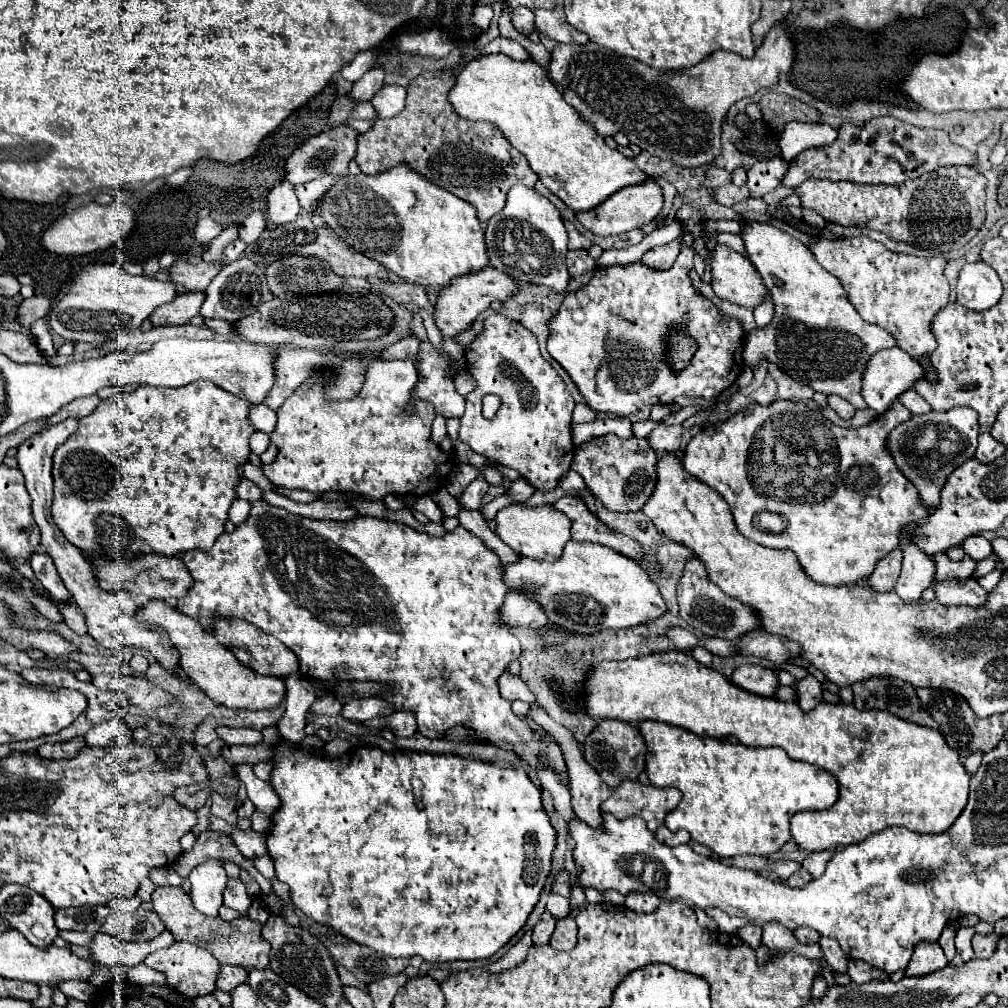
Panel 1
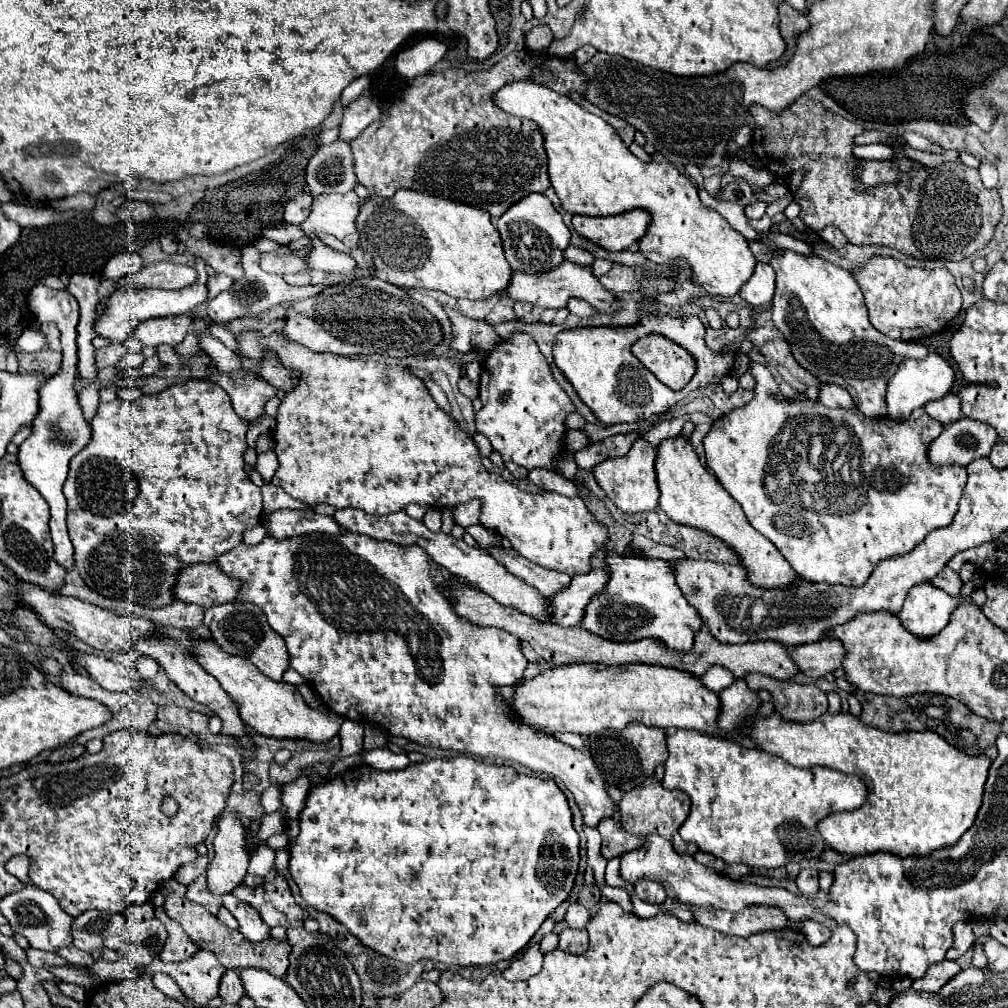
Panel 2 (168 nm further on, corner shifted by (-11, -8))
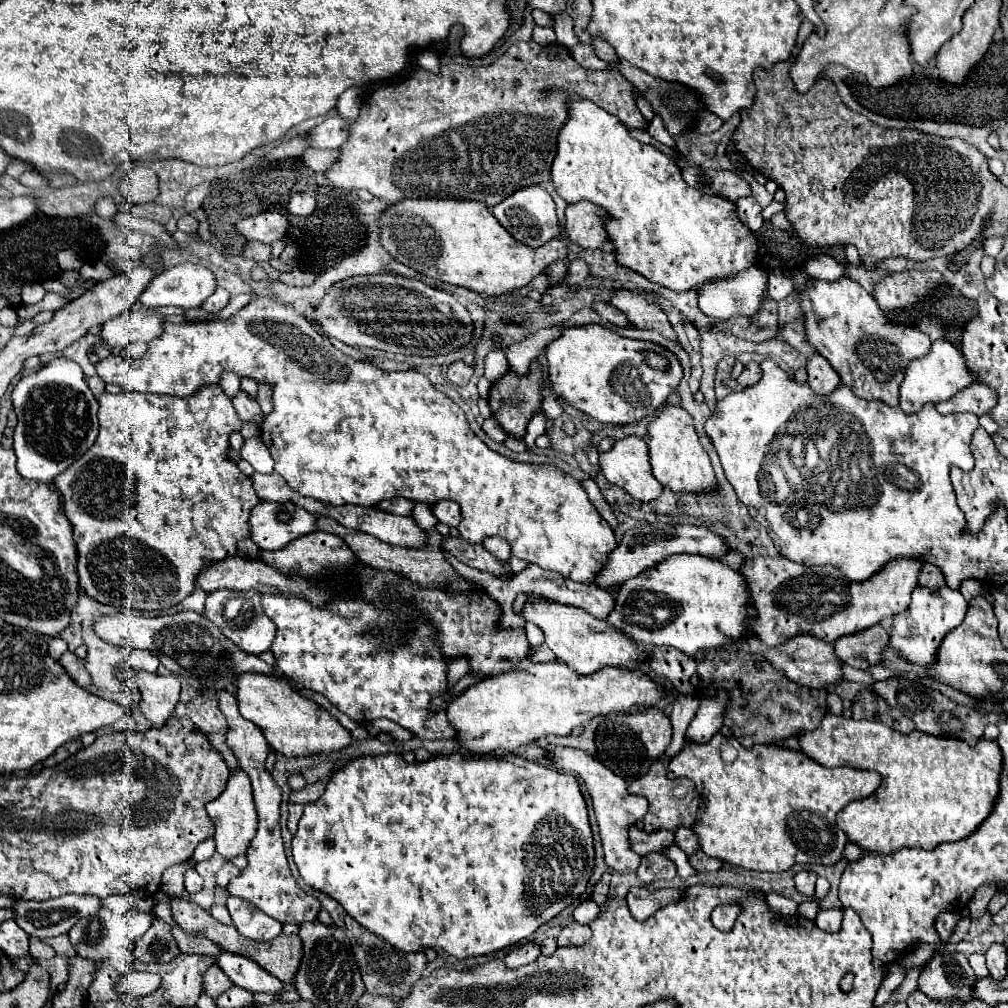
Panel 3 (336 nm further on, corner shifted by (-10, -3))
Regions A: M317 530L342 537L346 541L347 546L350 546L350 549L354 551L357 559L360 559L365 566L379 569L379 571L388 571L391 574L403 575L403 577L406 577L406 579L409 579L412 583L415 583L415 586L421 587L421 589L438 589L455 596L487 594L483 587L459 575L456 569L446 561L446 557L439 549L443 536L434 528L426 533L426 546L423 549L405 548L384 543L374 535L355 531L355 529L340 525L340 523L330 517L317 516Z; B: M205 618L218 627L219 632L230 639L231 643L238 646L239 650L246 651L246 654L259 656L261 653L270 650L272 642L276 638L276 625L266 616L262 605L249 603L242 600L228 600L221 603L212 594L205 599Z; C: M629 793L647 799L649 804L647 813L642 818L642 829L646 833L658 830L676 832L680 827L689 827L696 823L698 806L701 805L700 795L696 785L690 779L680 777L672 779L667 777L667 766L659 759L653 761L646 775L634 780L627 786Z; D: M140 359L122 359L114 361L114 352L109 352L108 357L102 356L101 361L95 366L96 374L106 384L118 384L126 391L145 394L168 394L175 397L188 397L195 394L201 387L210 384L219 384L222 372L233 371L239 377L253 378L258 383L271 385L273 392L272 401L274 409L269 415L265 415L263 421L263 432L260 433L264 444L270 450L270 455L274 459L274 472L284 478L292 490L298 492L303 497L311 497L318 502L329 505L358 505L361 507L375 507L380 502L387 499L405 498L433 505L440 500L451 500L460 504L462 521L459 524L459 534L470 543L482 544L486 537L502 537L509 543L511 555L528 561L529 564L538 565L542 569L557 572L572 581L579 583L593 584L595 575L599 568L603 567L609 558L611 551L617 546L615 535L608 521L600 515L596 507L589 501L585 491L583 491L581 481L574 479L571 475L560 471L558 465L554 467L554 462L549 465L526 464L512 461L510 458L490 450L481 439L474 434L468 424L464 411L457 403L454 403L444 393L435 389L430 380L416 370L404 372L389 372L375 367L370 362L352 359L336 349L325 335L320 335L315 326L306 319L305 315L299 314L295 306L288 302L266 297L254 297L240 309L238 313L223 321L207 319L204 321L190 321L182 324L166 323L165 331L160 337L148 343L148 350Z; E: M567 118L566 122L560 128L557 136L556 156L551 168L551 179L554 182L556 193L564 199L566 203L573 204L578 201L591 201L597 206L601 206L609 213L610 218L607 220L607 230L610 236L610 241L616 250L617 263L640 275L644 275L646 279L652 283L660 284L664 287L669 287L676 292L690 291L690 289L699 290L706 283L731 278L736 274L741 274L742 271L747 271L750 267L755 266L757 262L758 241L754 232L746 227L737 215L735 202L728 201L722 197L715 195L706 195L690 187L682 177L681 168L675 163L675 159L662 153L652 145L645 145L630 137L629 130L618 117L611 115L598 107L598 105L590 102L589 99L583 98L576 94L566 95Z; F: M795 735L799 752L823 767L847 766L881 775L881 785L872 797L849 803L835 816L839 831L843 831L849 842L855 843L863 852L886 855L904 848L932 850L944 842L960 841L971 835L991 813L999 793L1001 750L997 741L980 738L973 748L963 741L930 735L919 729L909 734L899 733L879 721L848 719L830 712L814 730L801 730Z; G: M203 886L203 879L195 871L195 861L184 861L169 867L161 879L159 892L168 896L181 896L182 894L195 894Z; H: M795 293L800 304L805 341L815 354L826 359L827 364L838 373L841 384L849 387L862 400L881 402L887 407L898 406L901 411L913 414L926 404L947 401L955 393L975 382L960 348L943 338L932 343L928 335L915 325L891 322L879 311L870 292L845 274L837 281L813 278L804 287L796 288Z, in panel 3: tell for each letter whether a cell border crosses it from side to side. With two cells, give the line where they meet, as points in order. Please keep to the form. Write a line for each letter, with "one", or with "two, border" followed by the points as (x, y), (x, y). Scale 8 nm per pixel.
A: one
B: one
C: one
D: one
E: one
F: one
G: two, border (194, 868), (191, 867), (182, 877), (182, 884), (186, 892)
H: two, border (932, 343), (925, 354), (912, 359), (906, 365), (901, 381), (898, 384), (898, 405)

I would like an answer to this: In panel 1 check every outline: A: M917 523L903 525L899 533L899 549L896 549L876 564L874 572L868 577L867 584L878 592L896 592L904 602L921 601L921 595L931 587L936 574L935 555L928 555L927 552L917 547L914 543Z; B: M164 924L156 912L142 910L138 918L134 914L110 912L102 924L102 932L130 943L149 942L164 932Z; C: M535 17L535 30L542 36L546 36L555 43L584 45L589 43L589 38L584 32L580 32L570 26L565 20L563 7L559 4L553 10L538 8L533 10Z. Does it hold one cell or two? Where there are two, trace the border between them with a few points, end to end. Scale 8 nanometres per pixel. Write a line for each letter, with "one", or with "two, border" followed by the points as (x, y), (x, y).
A: two, border (900, 548), (901, 564), (893, 591)
B: one
C: one

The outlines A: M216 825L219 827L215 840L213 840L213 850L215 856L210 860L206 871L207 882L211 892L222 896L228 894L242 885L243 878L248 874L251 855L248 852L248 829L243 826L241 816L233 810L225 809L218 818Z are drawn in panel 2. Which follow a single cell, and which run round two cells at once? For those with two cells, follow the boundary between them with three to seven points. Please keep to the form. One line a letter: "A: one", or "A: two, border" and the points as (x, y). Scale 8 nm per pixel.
A: one

